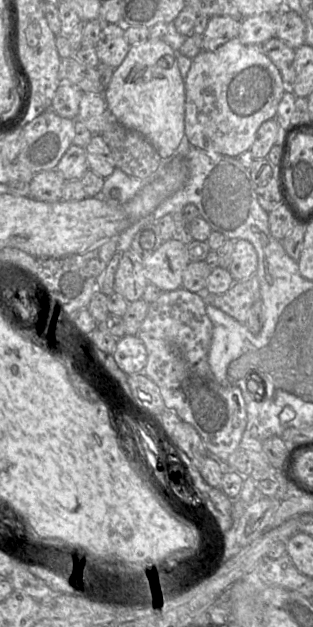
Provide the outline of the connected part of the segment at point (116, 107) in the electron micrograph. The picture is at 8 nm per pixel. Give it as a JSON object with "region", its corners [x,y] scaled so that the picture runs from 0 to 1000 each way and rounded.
{"region":[[[476,61],[447,70],[419,72],[396,97],[364,110],[358,126],[329,148],[355,187],[463,219],[521,255],[556,247],[591,219],[591,131],[569,108],[562,85],[518,62]]]}

